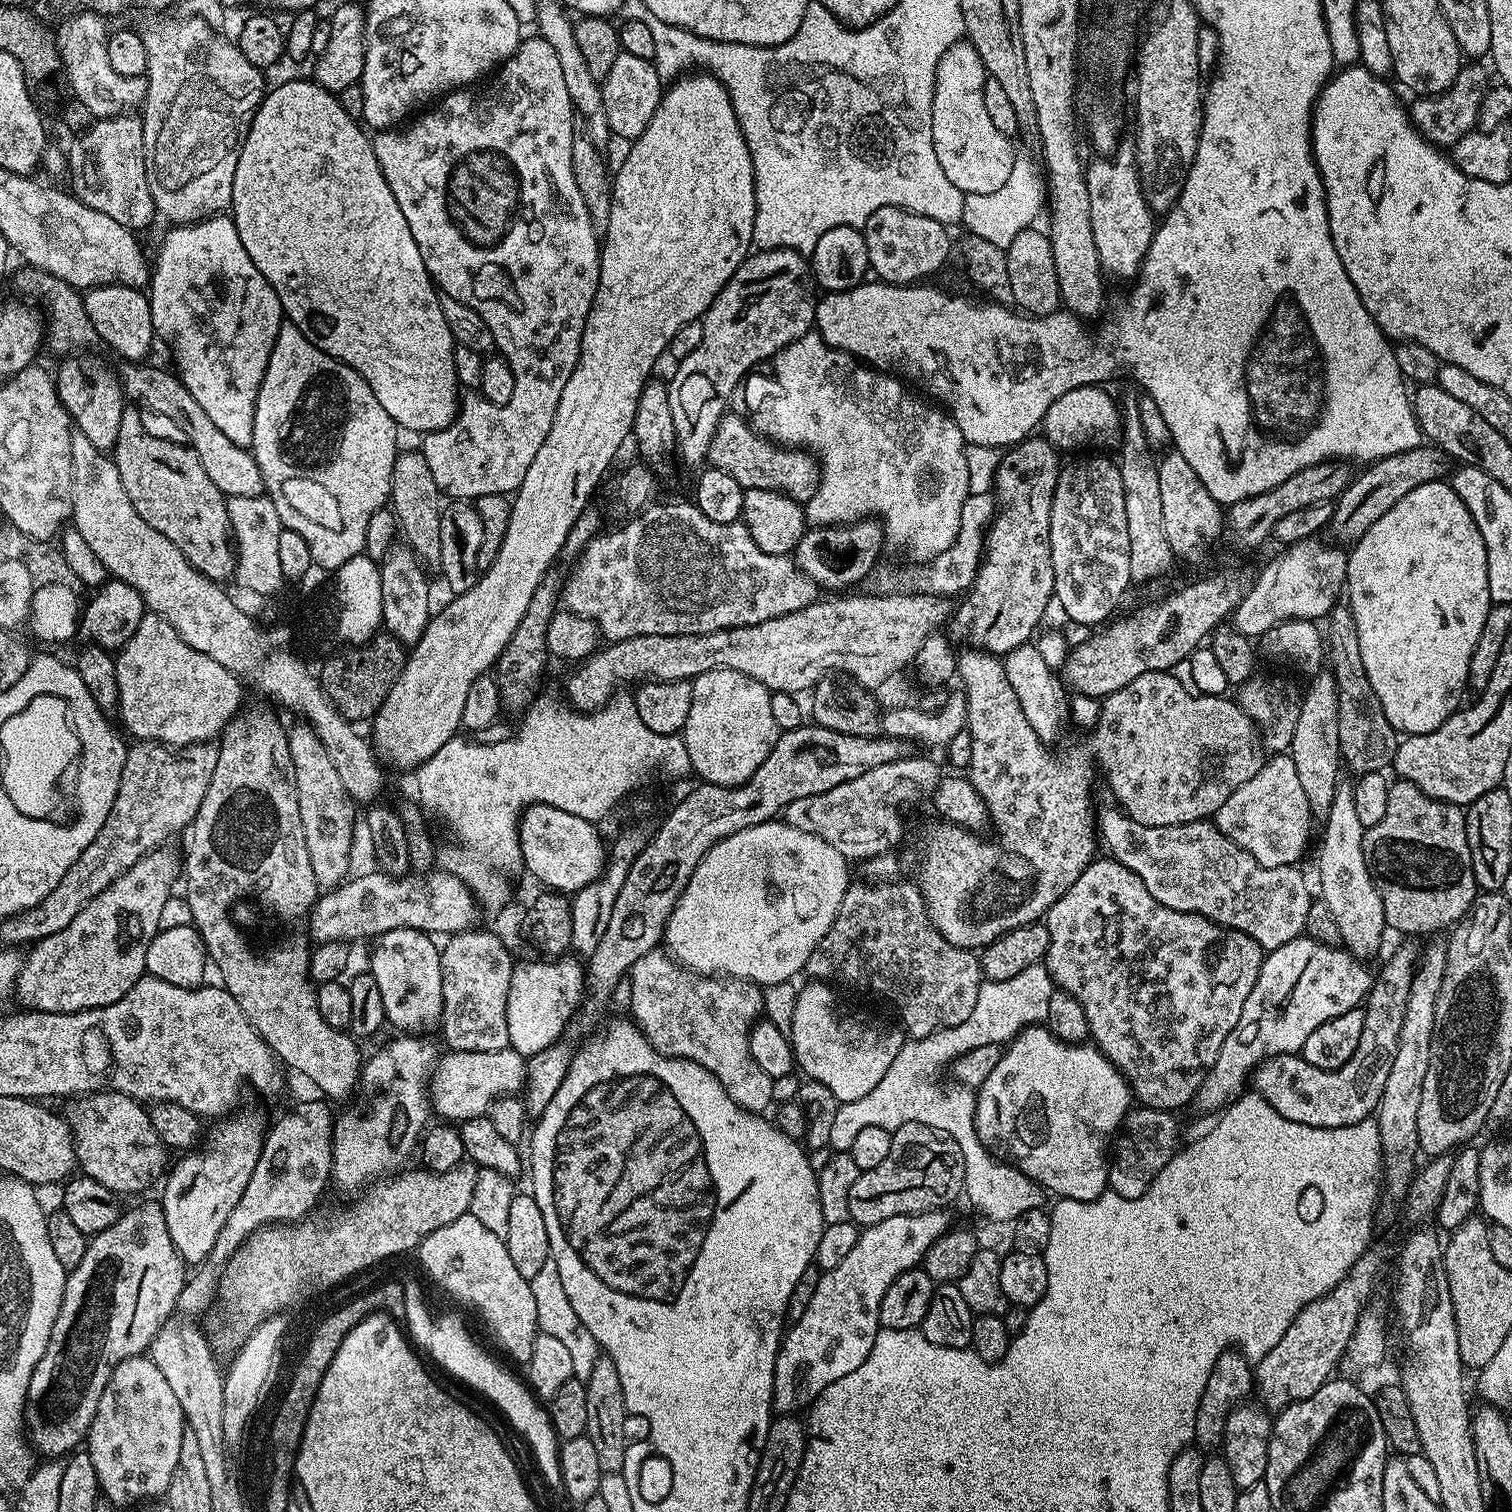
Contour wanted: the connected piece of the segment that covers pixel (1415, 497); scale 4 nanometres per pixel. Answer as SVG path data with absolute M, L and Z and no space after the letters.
M1447 479L1435 480L1410 490L1406 498L1394 502L1394 506L1390 506L1390 510L1386 510L1386 514L1382 514L1382 518L1378 518L1378 522L1374 522L1374 526L1370 526L1370 530L1366 530L1366 534L1362 534L1362 538L1356 541L1347 557L1346 603L1352 609L1358 630L1358 647L1362 650L1362 666L1366 666L1366 678L1370 678L1370 686L1374 686L1374 694L1378 694L1378 702L1382 702L1382 710L1397 733L1404 736L1430 734L1438 730L1438 726L1442 726L1442 722L1446 722L1446 718L1450 718L1461 707L1460 699L1468 684L1472 651L1478 642L1478 634L1482 634L1486 614L1492 609L1490 582L1486 574L1486 546L1482 542L1482 534L1478 534L1478 526L1474 518L1470 518L1470 510L1466 510L1466 502L1458 498L1451 483Z

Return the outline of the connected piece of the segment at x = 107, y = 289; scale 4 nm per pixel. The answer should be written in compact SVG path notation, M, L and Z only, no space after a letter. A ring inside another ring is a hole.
M98 285L83 293L84 309L94 326L97 337L105 340L124 362L144 362L149 359L148 351L152 340L157 339L152 321L152 311L147 295L139 288L124 285Z

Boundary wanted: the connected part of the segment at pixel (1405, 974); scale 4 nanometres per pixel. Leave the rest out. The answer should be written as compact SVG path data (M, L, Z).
M1404 944L1375 973L1372 988L1368 992L1364 1008L1364 1025L1362 1038L1358 1038L1358 1046L1352 1057L1340 1068L1314 1068L1307 1074L1303 1055L1297 1060L1276 1060L1272 1056L1268 1060L1268 1096L1264 1100L1282 1114L1282 1118L1290 1118L1290 1122L1298 1122L1302 1126L1318 1126L1319 1128L1341 1128L1354 1126L1358 1122L1369 1119L1375 1113L1382 1098L1382 1090L1386 1090L1386 1077L1390 1075L1390 1065L1394 1063L1394 1054L1398 1050L1398 1032L1402 1030L1402 1014L1406 1014L1406 998L1410 994L1410 982L1416 973L1418 948L1412 944Z

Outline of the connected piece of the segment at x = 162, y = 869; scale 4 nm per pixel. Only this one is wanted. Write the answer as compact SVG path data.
M168 846L146 853L141 860L134 862L134 866L130 866L130 870L126 870L126 874L110 882L110 886L106 886L98 898L78 910L74 922L70 922L66 930L58 930L58 934L50 934L31 945L29 952L32 953L27 953L25 966L16 980L15 999L21 1000L25 1009L34 1012L81 1012L118 1002L118 998L144 979L146 952L151 940L162 928L162 908L174 895L172 883L179 881L181 876L181 857L177 853L175 856Z

